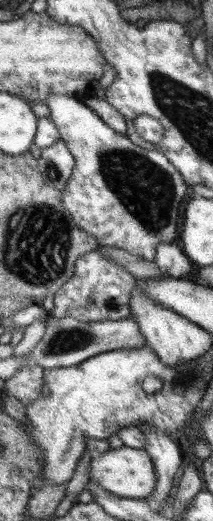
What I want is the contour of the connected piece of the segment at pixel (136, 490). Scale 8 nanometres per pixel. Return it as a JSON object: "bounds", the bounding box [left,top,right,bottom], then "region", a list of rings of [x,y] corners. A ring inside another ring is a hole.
{"bounds":[89,445,157,499],"region":[[[125,445],[117,449],[109,449],[99,457],[92,457],[89,463],[89,477],[104,491],[125,499],[148,499],[157,483],[155,465],[149,454],[144,449]]]}

